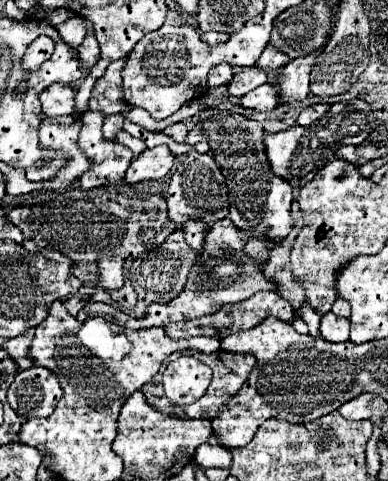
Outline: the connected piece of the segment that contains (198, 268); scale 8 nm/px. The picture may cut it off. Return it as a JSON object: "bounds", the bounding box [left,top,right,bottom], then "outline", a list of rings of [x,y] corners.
{"bounds":[78,219,278,329],"outline":[[[228,219],[212,225],[206,231],[204,247],[198,253],[196,263],[190,267],[184,291],[178,297],[174,297],[170,303],[152,303],[148,307],[146,315],[140,319],[134,319],[134,317],[122,313],[118,307],[104,305],[104,303],[92,303],[92,305],[84,307],[78,313],[78,319],[84,321],[92,315],[100,315],[100,317],[104,317],[120,327],[128,327],[128,329],[148,329],[148,327],[158,327],[158,325],[164,327],[166,323],[172,323],[172,321],[196,319],[202,315],[216,313],[222,305],[244,301],[258,291],[276,291],[278,293],[278,285],[272,279],[266,279],[264,265],[256,265],[256,261],[244,253],[242,237],[244,237],[244,233],[240,229],[236,229]]]}

